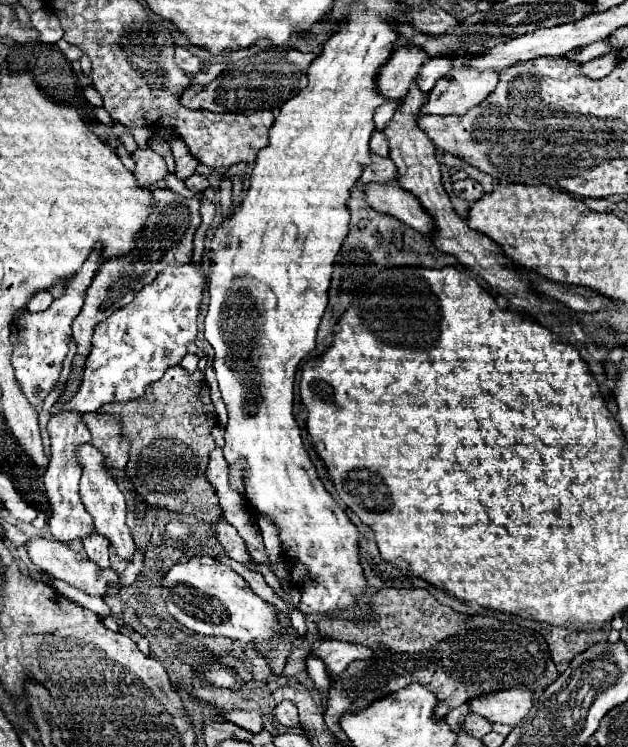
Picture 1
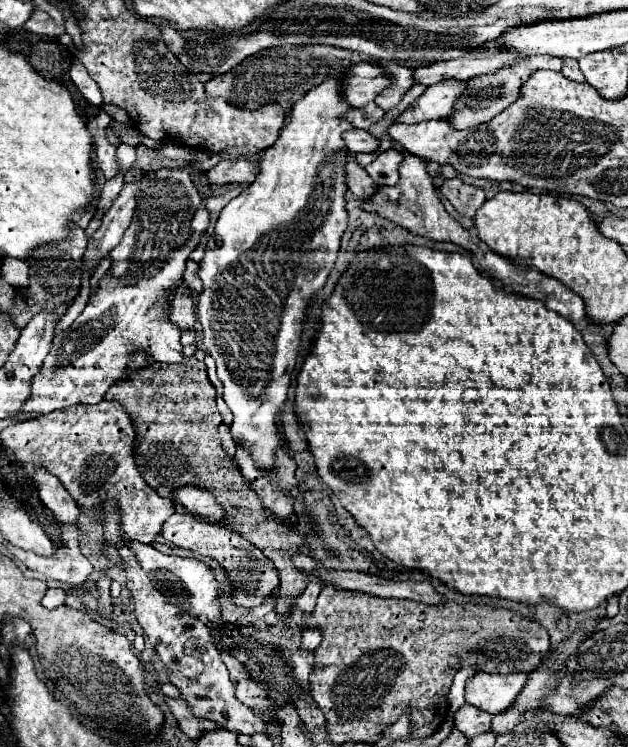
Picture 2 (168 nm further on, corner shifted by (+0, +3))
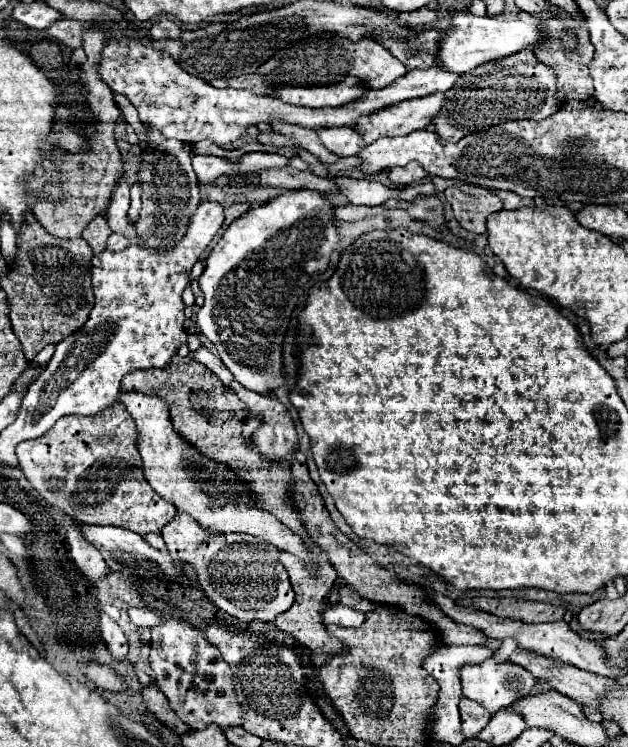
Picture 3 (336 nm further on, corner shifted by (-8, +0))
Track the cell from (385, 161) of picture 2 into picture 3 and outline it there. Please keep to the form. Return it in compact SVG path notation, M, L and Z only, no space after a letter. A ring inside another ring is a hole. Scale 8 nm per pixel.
M409 162L403 168L395 168L389 170L389 180L397 186L409 186L409 184L417 184L419 180L423 180L427 176L427 172L417 164L417 162Z

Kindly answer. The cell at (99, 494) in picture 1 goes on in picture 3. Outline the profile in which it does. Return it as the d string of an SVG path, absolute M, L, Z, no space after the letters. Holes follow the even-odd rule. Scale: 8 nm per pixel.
M169 616L151 630L149 666L155 674L155 684L167 696L169 706L185 724L189 724L189 728L203 730L211 722L221 728L241 726L243 708L233 694L231 666L223 662L219 650L189 622Z

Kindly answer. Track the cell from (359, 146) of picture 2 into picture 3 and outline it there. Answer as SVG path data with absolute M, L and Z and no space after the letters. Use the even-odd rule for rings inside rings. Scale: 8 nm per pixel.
M351 126L321 128L321 130L317 130L317 134L319 134L321 144L323 144L329 152L333 152L333 154L337 154L337 156L341 156L341 158L353 156L353 154L357 154L359 148L361 148L361 136L359 136Z

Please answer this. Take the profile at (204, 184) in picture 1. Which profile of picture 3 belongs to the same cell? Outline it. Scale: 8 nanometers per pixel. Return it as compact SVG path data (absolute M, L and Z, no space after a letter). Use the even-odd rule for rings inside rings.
M285 166L285 168L271 168L271 170L263 170L259 176L261 186L273 186L273 188L283 188L283 190L299 190L299 188L311 188L311 190L319 190L323 194L331 194L331 192L339 192L337 184L333 180L323 180L323 178L315 178L313 172L301 172L293 166Z

